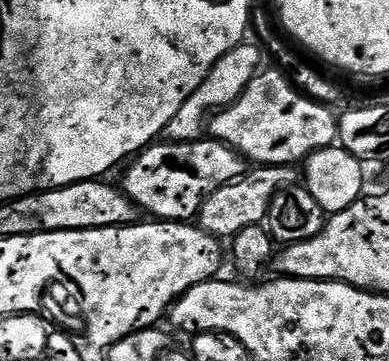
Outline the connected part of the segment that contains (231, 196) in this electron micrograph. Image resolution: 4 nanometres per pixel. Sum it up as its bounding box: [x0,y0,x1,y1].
[198,165,302,240]

